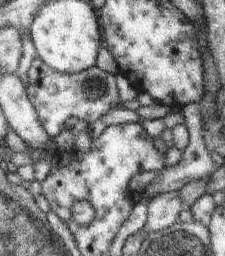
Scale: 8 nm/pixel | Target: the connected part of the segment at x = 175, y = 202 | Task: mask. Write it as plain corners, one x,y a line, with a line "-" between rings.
179,190
158,194
146,205
148,206
148,219
143,228
146,236
150,232
170,227
178,220
179,212
184,210

